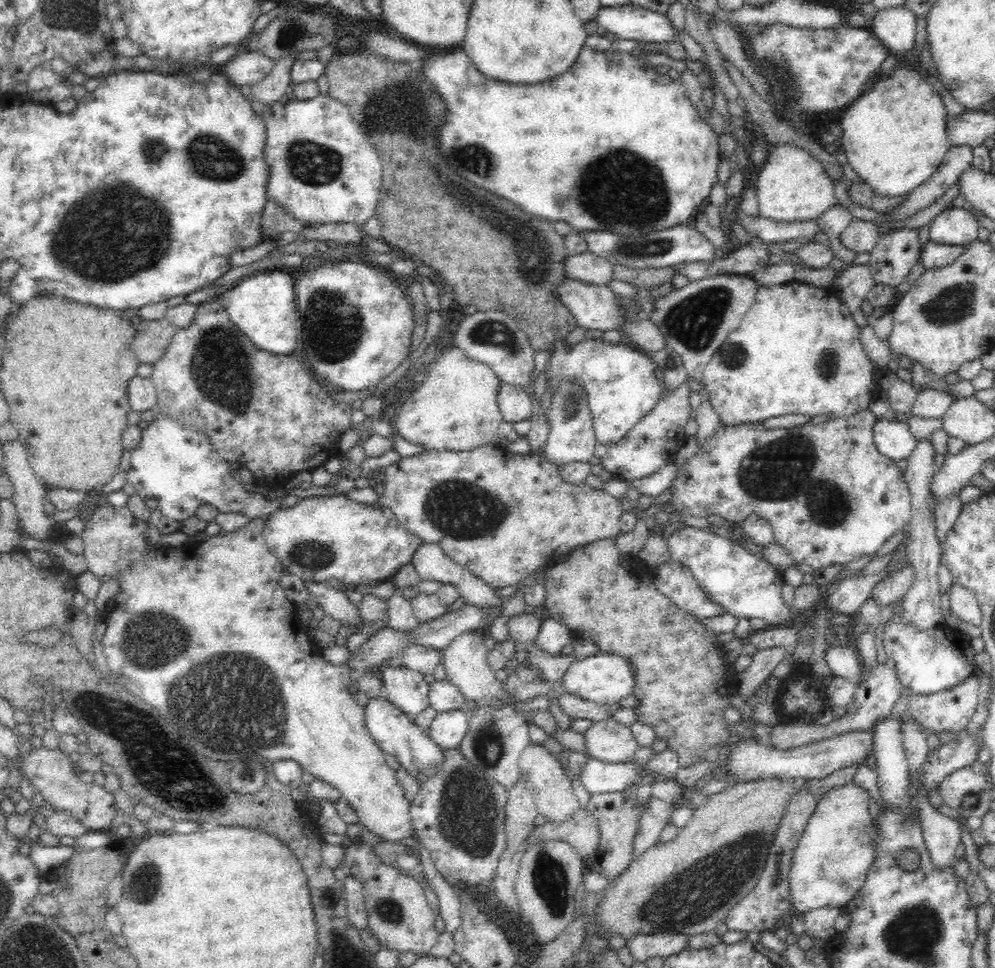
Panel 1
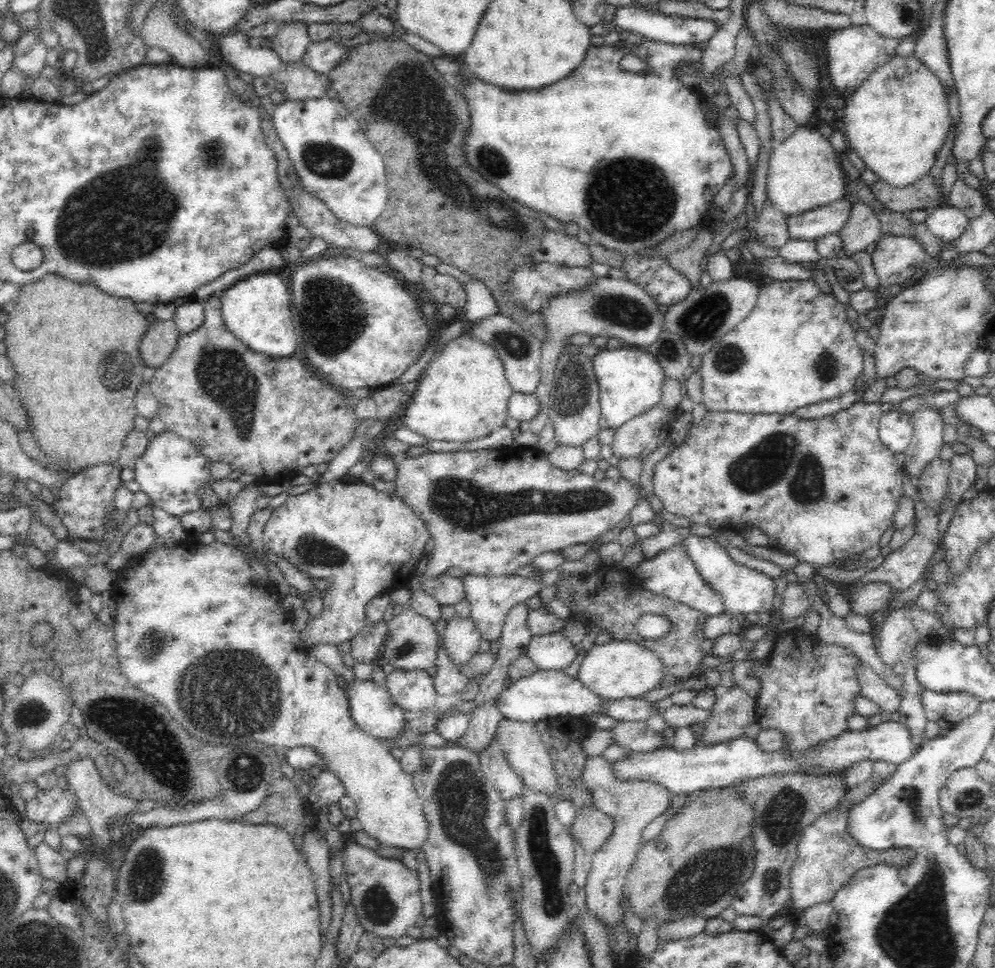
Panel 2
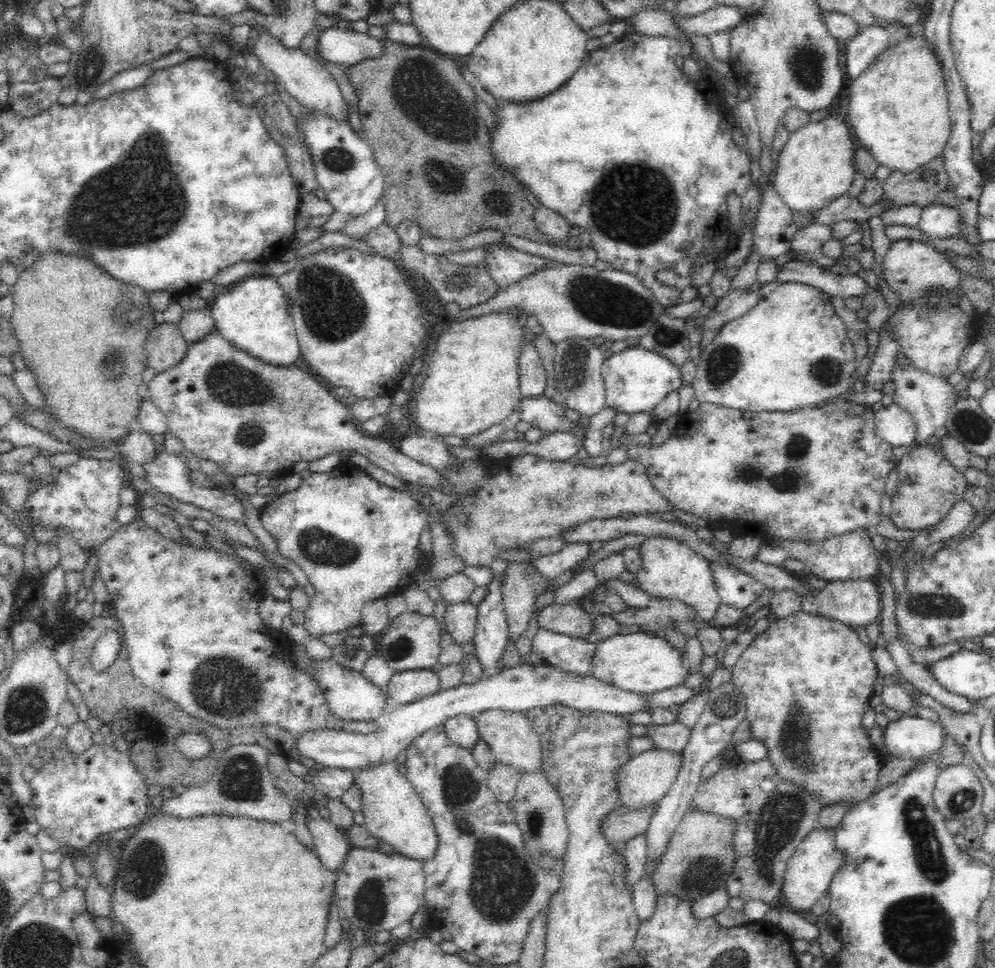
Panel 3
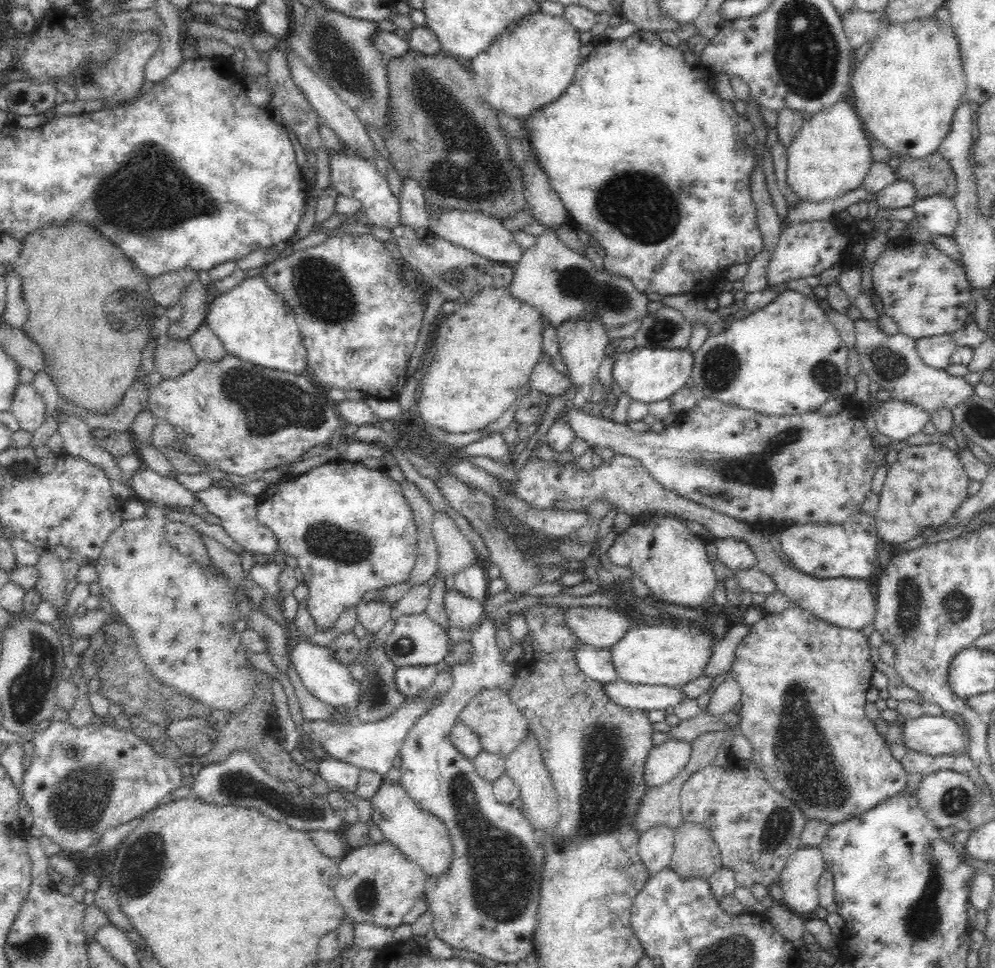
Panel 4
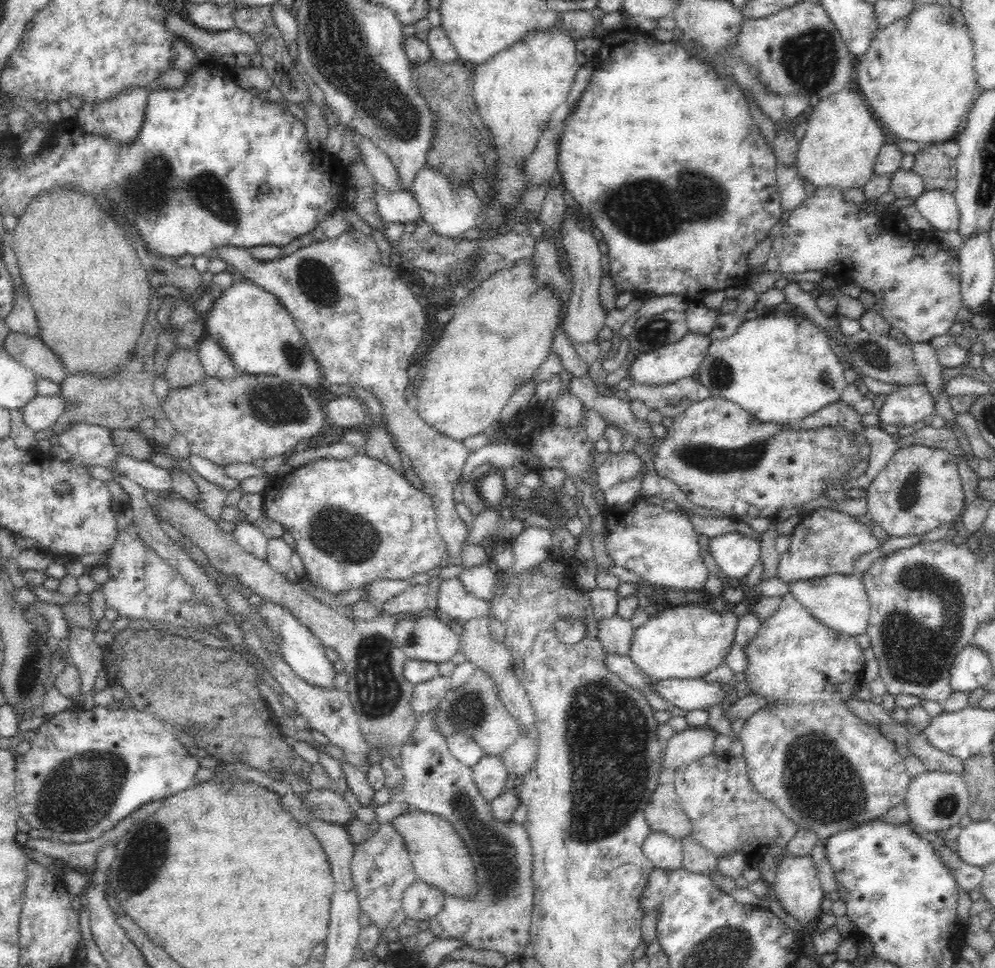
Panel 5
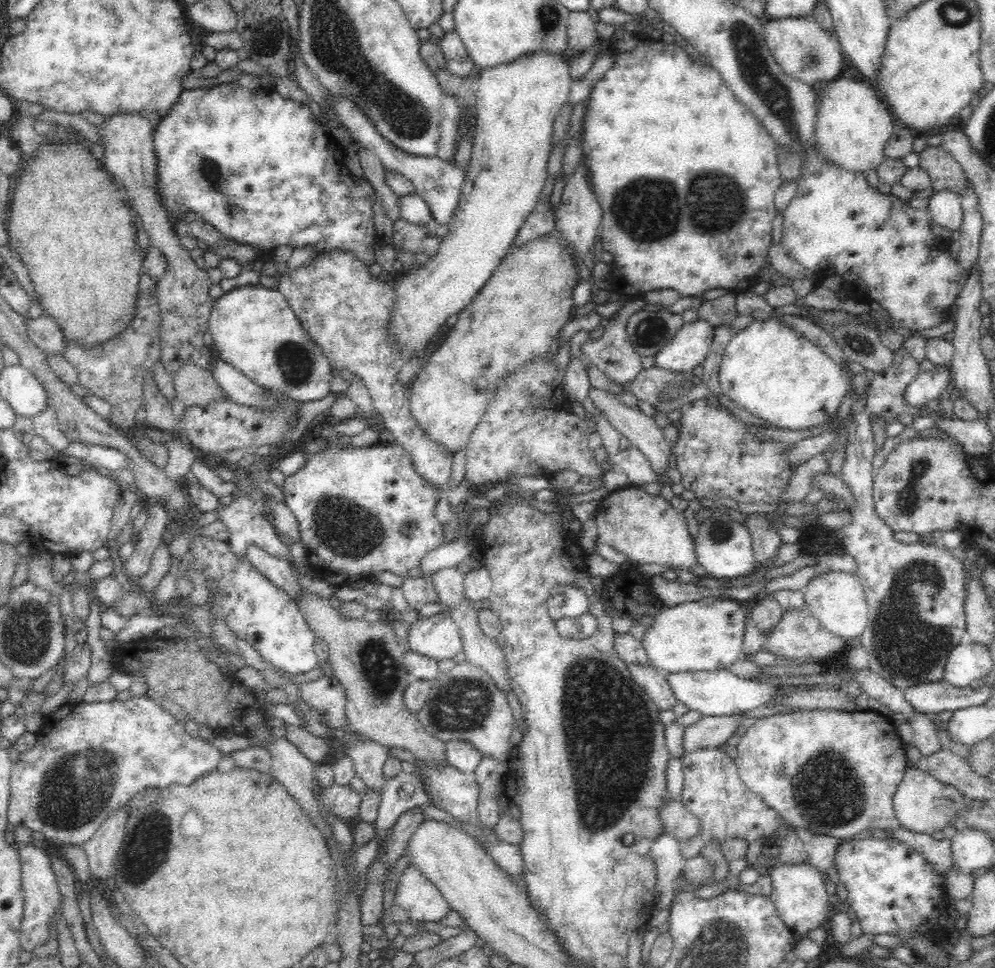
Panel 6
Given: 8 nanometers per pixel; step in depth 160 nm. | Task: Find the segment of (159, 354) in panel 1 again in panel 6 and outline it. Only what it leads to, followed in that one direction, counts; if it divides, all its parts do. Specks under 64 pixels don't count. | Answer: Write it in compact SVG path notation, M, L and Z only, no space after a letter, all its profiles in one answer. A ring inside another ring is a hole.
M192 363L184 364L173 375L175 396L185 406L200 406L212 400L225 398L222 389L212 375L212 370L198 367Z

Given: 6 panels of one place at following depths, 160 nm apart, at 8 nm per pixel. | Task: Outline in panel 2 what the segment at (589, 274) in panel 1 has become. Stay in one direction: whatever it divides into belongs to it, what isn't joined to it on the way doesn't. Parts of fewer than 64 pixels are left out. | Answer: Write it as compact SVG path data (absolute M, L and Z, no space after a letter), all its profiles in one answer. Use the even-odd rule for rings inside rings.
M542 232L542 246L534 254L536 262L550 262L558 266L590 268L594 259L588 246L580 244L577 238L566 233Z

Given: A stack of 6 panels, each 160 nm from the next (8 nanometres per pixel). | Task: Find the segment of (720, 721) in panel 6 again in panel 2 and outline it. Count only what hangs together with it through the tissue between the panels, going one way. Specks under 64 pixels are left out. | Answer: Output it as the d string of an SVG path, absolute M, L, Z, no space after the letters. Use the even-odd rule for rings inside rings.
M600 755L587 758L580 782L590 793L591 806L614 819L614 831L608 841L588 856L585 884L586 910L602 921L607 929L613 929L624 924L623 910L619 905L622 886L644 844L642 830L665 812L671 804L672 794L664 785L652 782L618 782L613 772L613 764Z

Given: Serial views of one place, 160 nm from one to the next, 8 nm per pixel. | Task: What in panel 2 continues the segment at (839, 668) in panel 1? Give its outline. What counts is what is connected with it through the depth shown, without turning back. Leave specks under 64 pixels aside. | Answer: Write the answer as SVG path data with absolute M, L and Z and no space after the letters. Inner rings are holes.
M857 657L852 667L860 685L860 696L876 703L882 711L894 713L899 710L901 698L871 666L863 662L862 658Z

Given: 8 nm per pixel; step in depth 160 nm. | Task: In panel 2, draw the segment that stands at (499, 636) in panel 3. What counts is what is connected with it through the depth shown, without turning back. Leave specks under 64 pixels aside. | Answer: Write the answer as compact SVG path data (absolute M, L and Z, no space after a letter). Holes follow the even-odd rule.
M464 573L460 579L464 583L465 598L471 606L472 620L480 631L481 638L490 641L498 639L501 635L508 611L517 604L525 603L531 596L538 595L542 586L539 579L523 578L518 574L489 577Z

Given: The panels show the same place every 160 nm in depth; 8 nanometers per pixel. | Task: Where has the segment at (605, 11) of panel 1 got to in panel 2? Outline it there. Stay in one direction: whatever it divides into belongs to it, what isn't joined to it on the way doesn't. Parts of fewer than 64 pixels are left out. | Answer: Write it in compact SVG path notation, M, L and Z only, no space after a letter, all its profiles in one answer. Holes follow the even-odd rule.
M640 4L617 7L617 12L610 22L615 30L624 30L640 34L644 39L658 41L666 44L693 45L696 42L706 42L714 32L716 23L706 19L680 18L670 14L663 14L658 11L650 11Z

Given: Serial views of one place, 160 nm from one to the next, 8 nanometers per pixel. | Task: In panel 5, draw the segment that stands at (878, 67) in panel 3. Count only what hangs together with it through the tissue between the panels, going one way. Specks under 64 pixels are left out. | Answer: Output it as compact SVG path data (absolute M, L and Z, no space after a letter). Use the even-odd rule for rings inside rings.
M949 3L940 4L925 4L920 6L918 10L913 11L906 18L900 18L889 24L888 26L879 28L876 34L872 36L872 42L868 46L868 50L864 52L863 56L856 59L854 70L856 71L856 78L853 81L853 86L858 92L862 94L870 110L874 113L874 117L880 120L897 140L910 140L918 142L921 146L929 146L934 144L942 144L945 141L953 140L954 137L961 131L961 127L965 124L966 114L970 110L970 106L974 98L978 95L979 90L976 84L976 73L974 73L974 45L972 39L968 35L968 29L964 22L964 16L959 8L952 8Z

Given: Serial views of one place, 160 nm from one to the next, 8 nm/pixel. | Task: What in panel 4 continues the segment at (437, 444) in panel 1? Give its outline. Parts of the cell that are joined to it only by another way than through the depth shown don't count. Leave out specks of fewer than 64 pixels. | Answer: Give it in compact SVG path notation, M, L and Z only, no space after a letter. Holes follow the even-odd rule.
M484 288L472 300L434 324L438 334L434 338L434 346L427 350L428 358L433 360L428 369L418 375L422 390L414 412L427 425L437 426L452 434L485 429L515 405L521 390L528 384L532 369L541 358L542 328L545 325L542 313L526 302L515 300L508 288Z

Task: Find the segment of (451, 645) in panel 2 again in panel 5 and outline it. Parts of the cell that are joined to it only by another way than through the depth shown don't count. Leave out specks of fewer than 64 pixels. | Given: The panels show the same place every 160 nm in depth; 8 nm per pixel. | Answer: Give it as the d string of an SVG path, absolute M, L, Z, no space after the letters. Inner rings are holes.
M459 577L444 580L439 586L437 597L440 612L459 622L491 616L489 601L477 599L470 594Z

